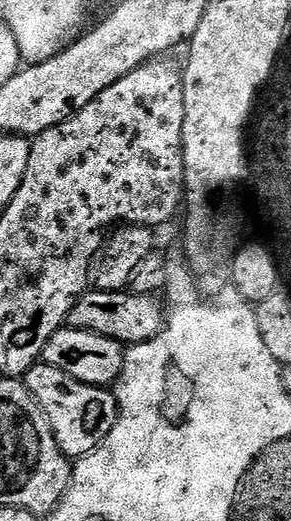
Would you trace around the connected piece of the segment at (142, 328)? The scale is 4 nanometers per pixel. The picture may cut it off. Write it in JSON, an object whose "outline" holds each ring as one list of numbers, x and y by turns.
{"outline":[[90,289,84,295,80,295,69,314,68,326,80,331,99,333,103,337,111,337,116,343,122,345,146,343,149,339,156,337,167,322,167,311,166,308,161,308,160,298,157,295,142,295,140,293,128,295,125,289,117,290,121,291,96,291,96,289]]}

